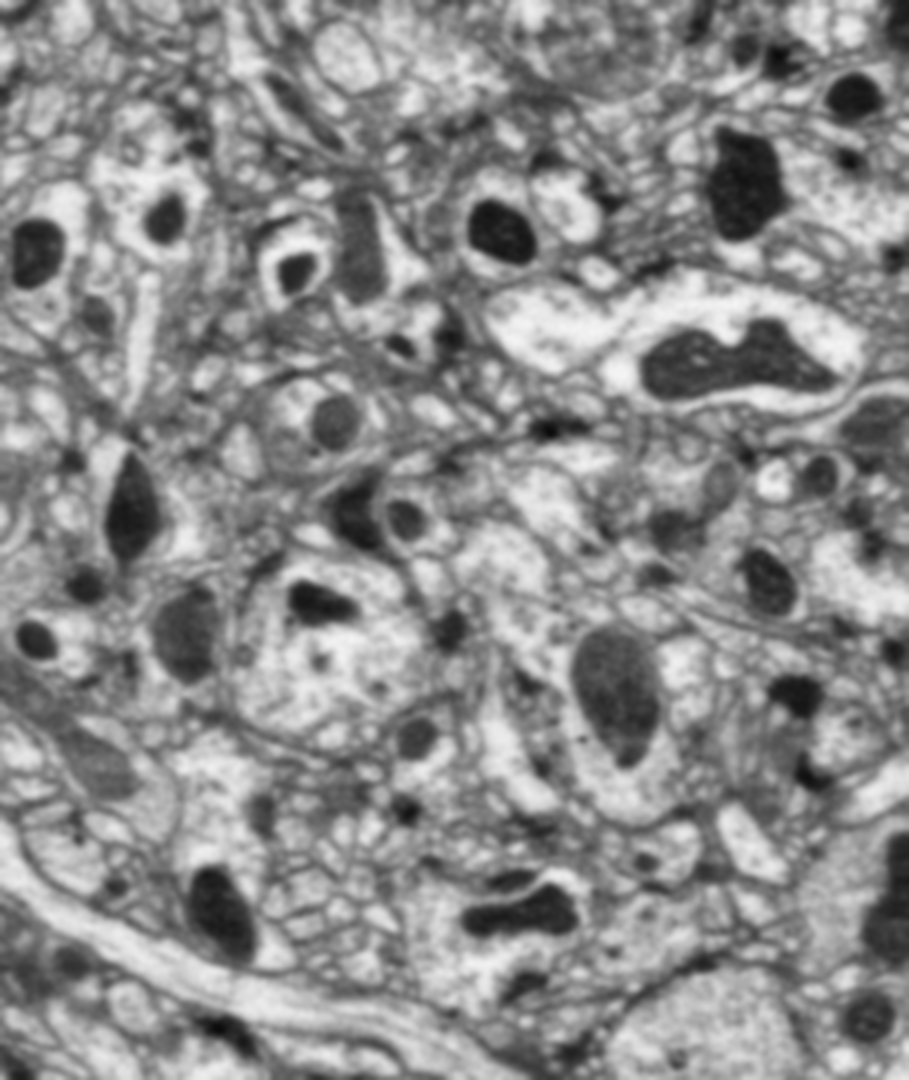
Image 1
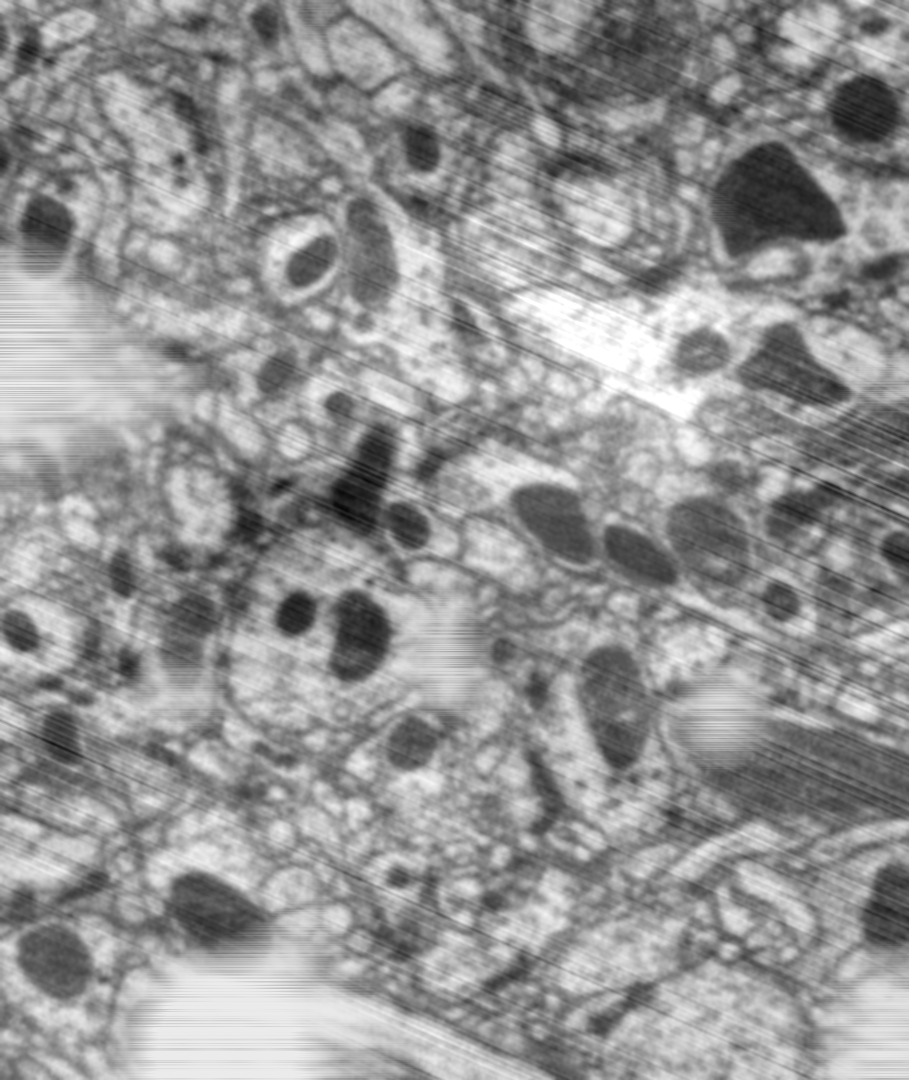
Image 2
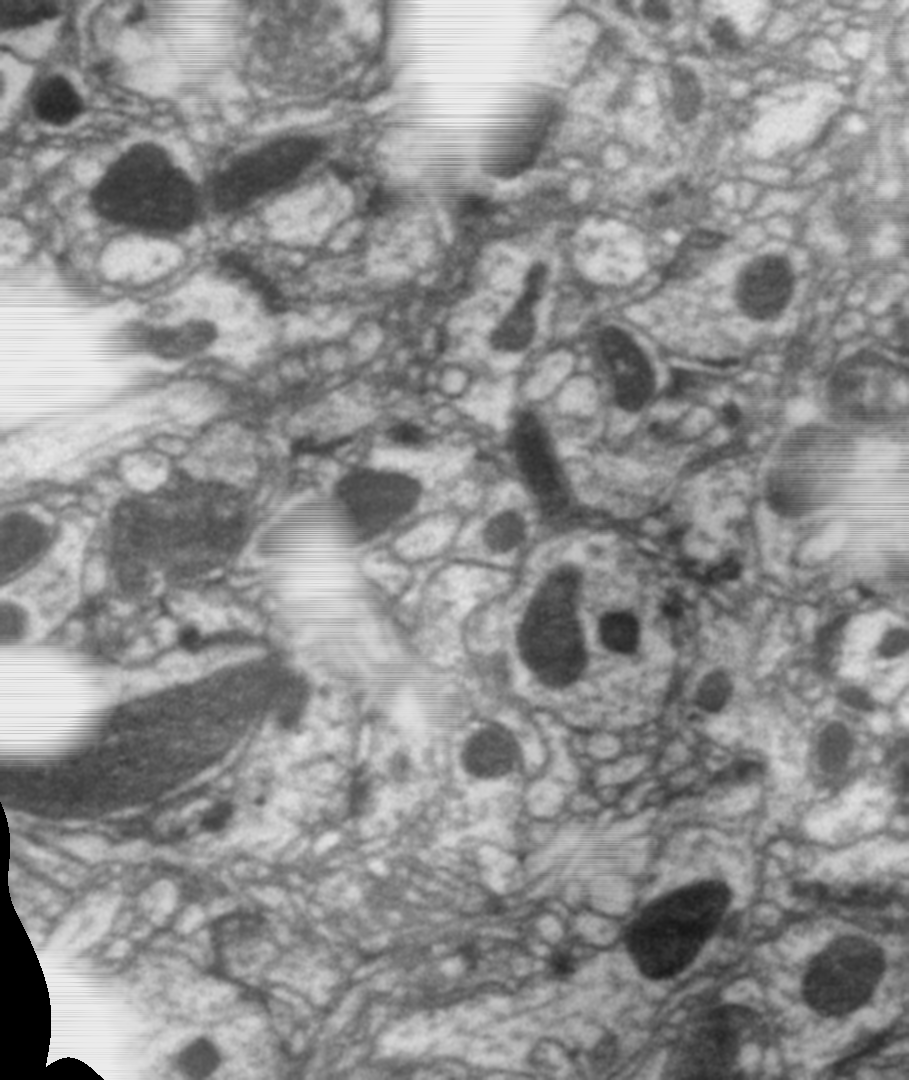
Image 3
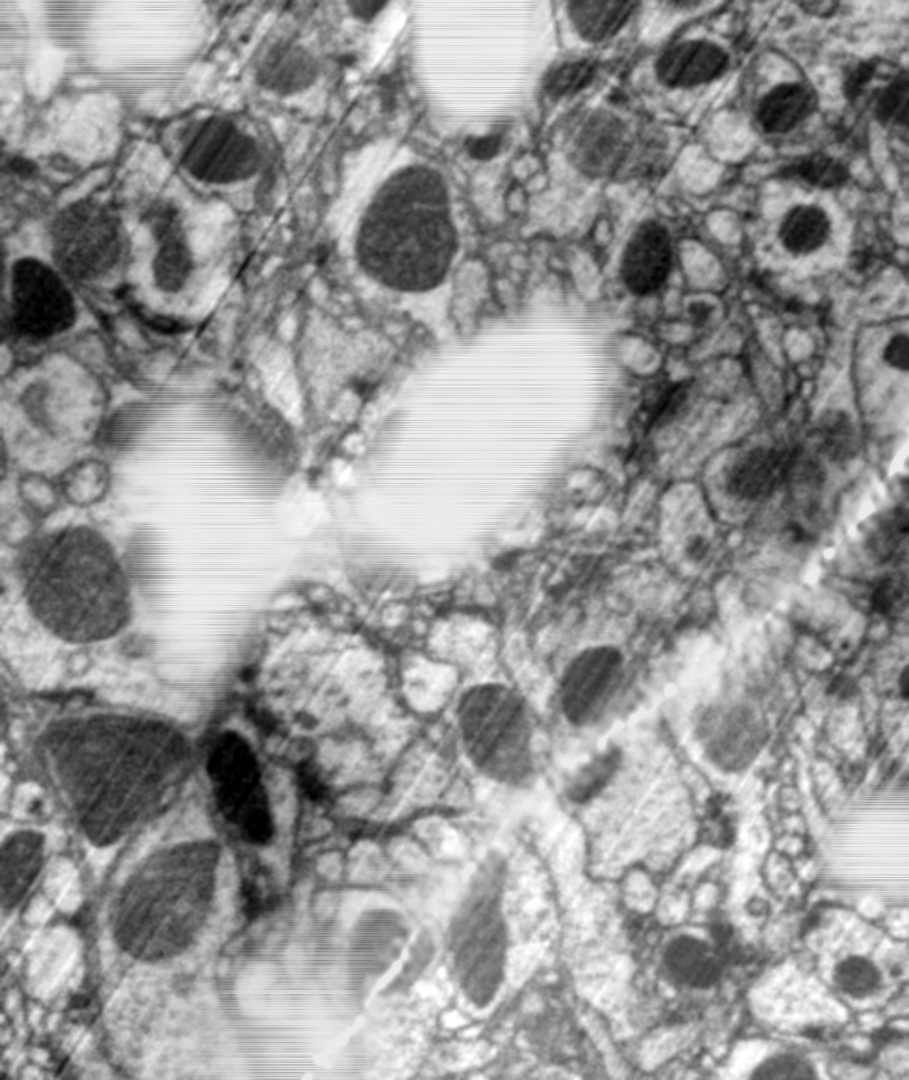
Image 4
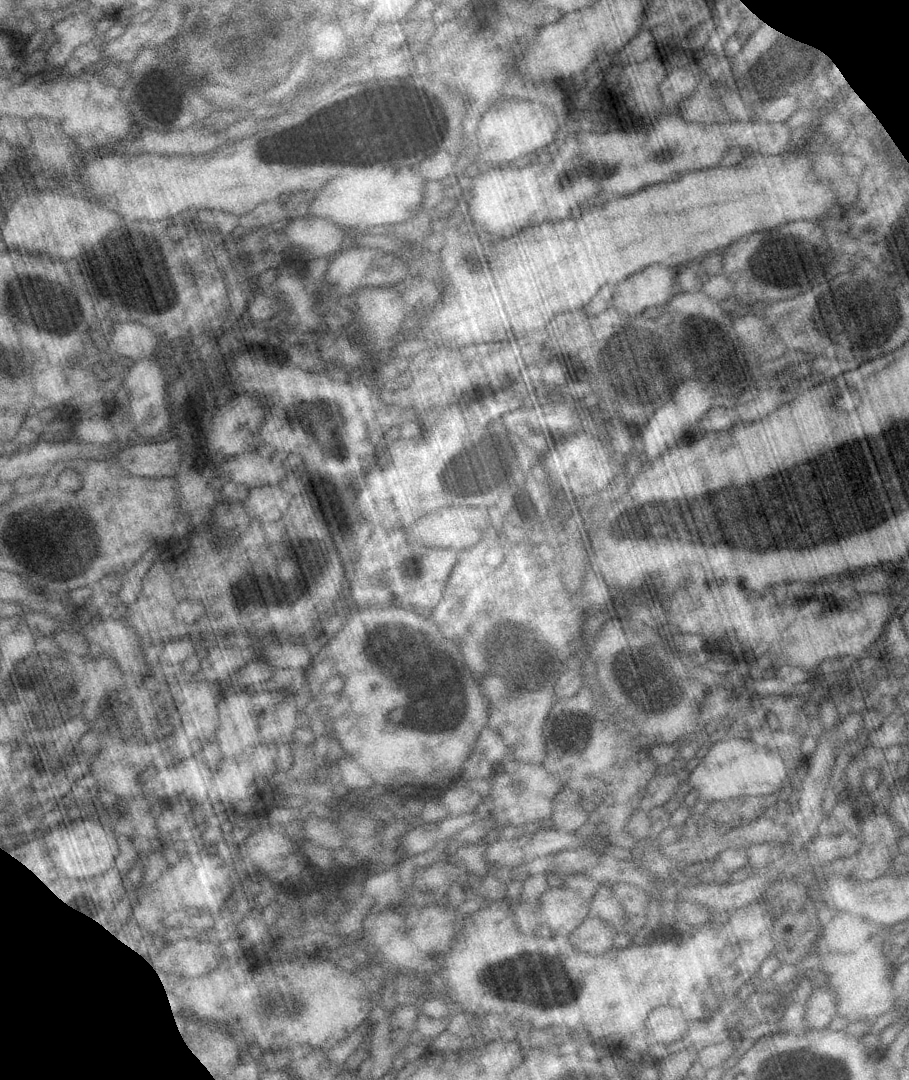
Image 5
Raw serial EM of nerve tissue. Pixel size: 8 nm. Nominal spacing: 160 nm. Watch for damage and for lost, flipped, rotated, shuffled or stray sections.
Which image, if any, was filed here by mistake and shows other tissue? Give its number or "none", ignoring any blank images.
4

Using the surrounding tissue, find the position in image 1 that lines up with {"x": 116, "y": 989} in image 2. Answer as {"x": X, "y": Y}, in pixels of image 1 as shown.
{"x": 128, "y": 998}

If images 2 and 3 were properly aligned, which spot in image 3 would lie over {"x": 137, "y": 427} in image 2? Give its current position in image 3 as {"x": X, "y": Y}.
{"x": 774, "y": 436}

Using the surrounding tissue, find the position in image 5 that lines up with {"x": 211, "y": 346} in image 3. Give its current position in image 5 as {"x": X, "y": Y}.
{"x": 516, "y": 236}

